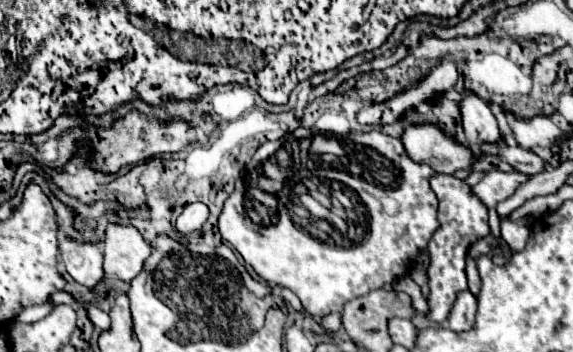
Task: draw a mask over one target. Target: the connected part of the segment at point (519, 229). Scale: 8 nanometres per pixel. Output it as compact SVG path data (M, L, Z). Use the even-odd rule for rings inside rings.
M502 220L500 222L500 236L512 250L522 250L522 246L526 244L526 238L530 236L530 230L520 222Z

